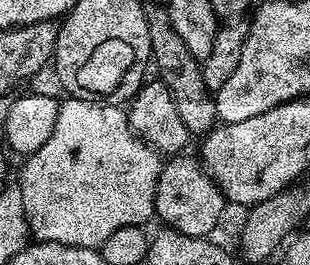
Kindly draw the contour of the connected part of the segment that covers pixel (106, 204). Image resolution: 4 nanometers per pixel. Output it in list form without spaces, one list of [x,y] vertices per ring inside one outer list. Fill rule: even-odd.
[[[63,99],[59,106],[59,113],[56,116],[55,129],[52,130],[52,134],[48,135],[48,140],[44,143],[44,146],[36,150],[35,153],[27,155],[21,162],[23,164],[22,169],[18,172],[16,187],[23,199],[29,235],[35,241],[43,244],[63,244],[64,246],[76,246],[77,248],[101,249],[102,244],[108,242],[108,238],[113,232],[120,230],[120,226],[146,226],[149,225],[149,220],[153,221],[155,219],[154,195],[156,194],[156,182],[162,173],[164,160],[146,141],[139,139],[131,131],[130,123],[127,120],[127,113],[119,105],[96,100]]]

